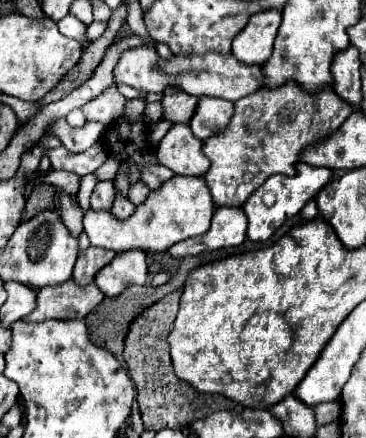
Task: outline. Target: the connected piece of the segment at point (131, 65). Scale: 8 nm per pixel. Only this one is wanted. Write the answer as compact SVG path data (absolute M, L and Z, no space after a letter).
M138 46L122 54L114 68L114 82L124 82L144 94L164 92L164 88L180 88L192 96L216 96L236 102L262 86L262 68L244 64L232 54L216 56L216 52L208 52L208 56L172 56L170 60L162 60L154 48Z

